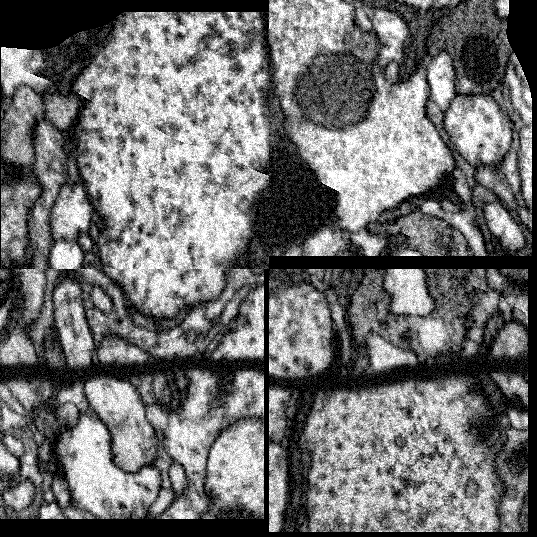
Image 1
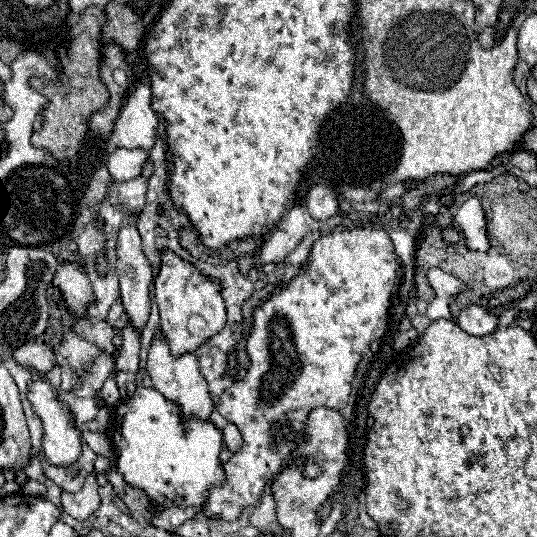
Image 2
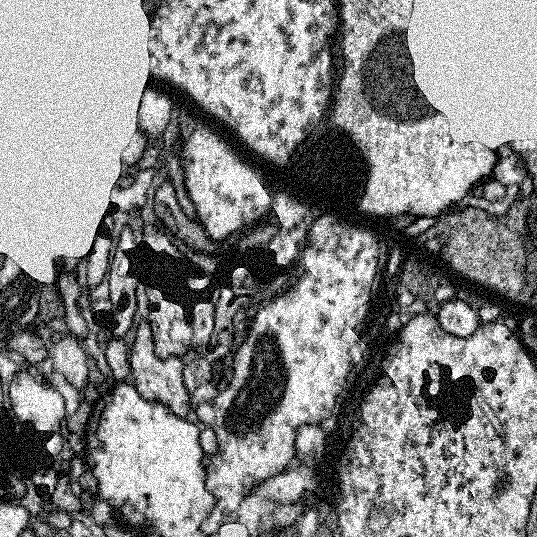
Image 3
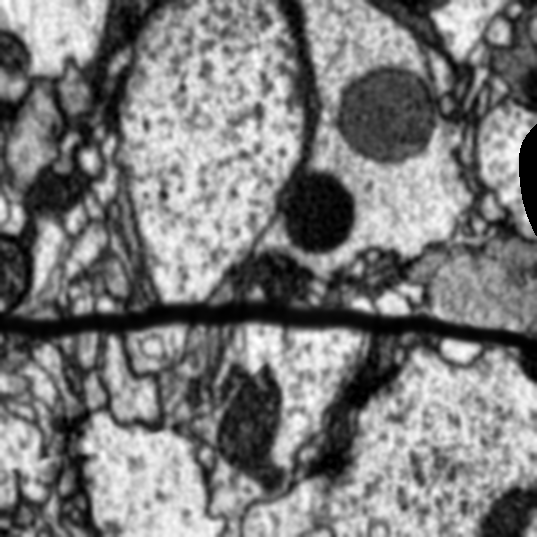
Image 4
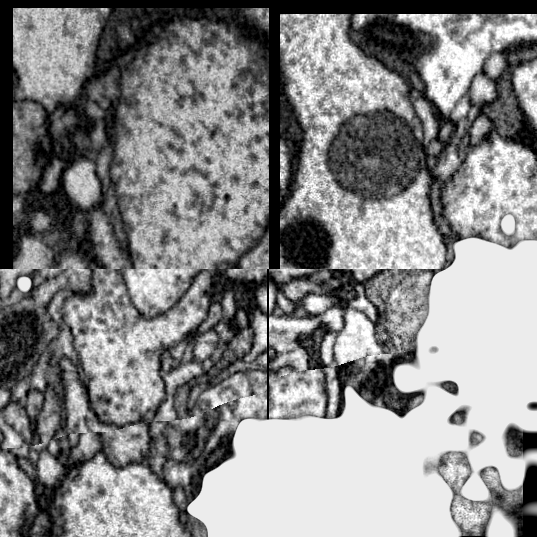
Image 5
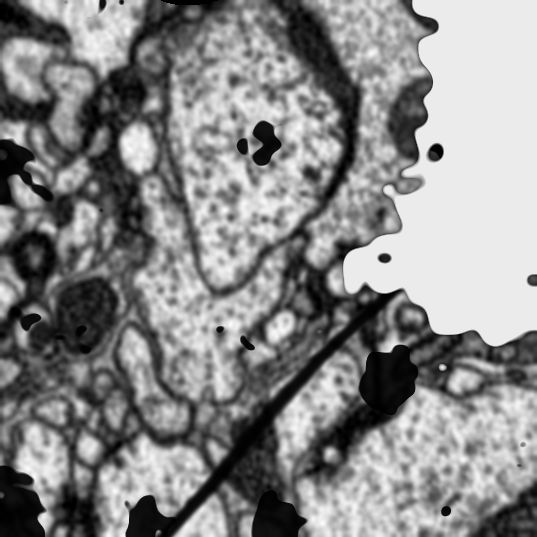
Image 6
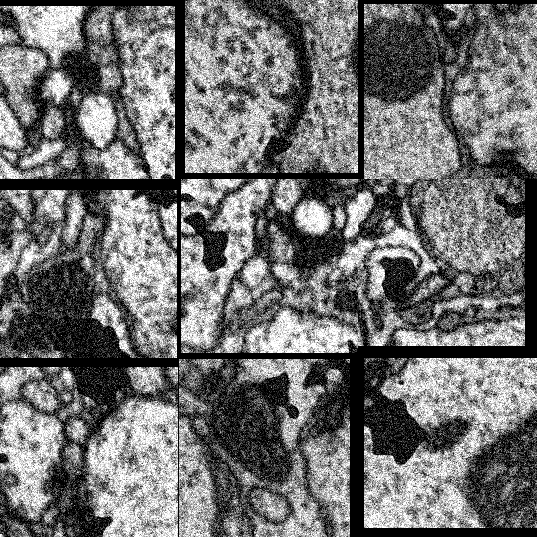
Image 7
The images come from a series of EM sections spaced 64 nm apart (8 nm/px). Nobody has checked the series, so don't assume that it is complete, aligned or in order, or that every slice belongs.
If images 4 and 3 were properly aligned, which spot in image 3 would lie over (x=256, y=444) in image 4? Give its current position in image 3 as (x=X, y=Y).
(x=261, y=426)

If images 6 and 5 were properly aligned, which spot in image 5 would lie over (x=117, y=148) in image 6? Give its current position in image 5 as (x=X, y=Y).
(x=65, y=183)

